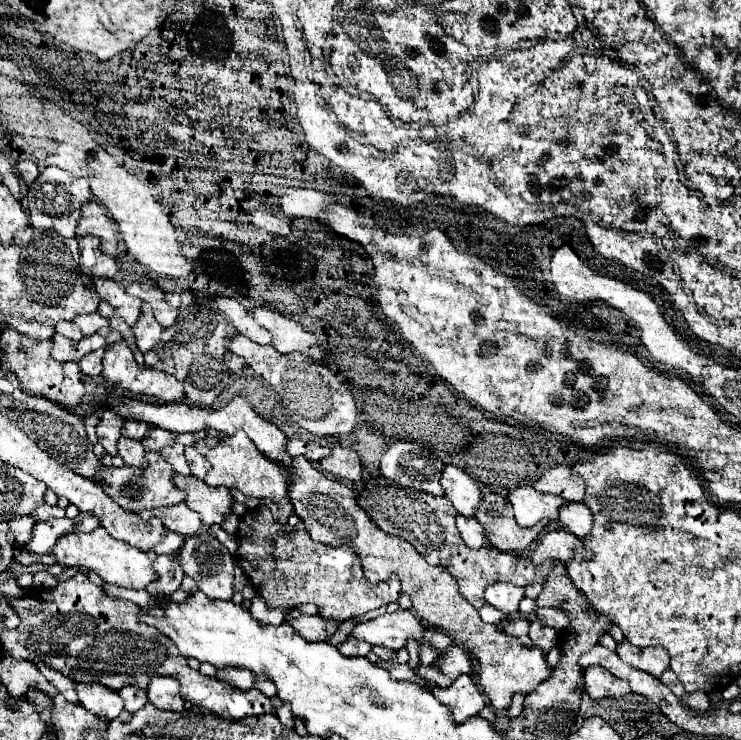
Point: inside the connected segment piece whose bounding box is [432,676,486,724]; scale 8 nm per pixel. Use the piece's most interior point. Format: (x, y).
(463, 698)

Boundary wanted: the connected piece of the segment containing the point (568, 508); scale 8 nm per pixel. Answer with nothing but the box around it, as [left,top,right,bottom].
[560,502,592,538]

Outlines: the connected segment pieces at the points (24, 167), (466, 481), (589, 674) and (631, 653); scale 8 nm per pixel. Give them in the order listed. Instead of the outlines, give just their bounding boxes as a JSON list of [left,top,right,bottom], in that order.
[[18,160,38,184],[440,464,482,516],[584,666,630,700],[616,640,670,676]]

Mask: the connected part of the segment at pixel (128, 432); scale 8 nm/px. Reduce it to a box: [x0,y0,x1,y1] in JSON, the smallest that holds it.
[122,418,150,440]

